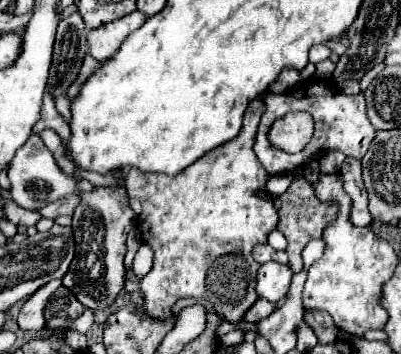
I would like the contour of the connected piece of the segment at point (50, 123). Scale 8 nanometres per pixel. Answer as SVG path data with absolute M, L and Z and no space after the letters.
M51 95L43 97L43 107L41 107L41 119L37 121L37 125L33 127L33 133L41 133L43 129L55 129L57 135L61 137L63 145L69 143L71 137L71 127L69 123L59 115L59 111L55 109L55 101L51 99Z

